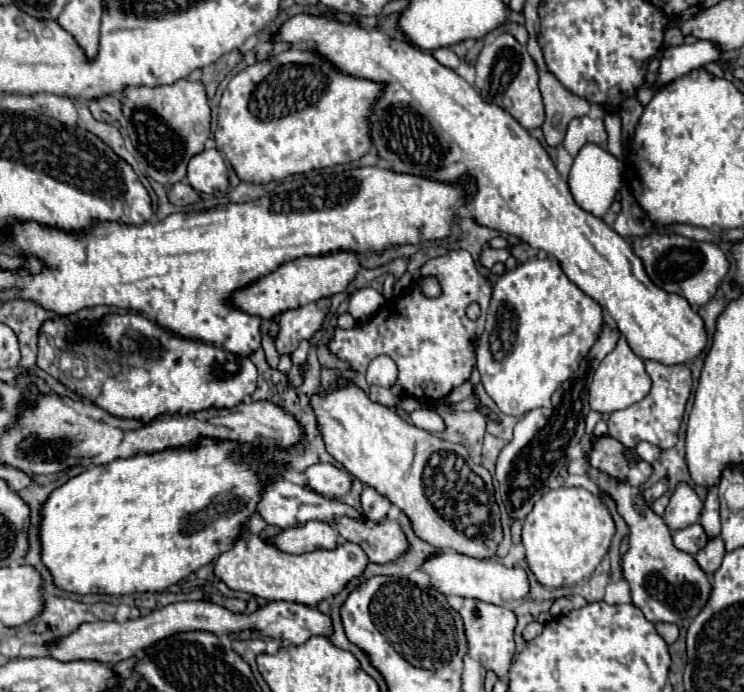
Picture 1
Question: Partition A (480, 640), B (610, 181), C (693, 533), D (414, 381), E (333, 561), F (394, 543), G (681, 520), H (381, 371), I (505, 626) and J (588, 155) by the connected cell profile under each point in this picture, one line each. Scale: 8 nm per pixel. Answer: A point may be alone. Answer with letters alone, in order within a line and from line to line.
A I
B J
C
D
E
F
G
H

